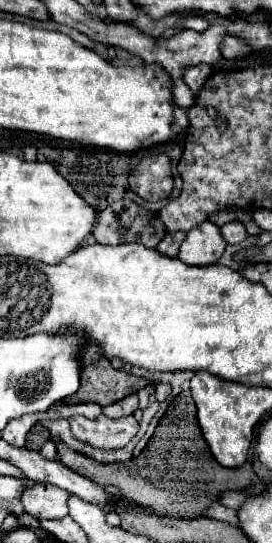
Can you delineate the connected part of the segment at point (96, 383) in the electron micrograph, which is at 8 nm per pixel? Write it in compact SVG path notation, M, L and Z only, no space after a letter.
M101 358L97 364L93 362L81 368L81 386L73 396L65 398L63 404L97 402L99 406L107 406L137 392L147 384L149 382L145 378L137 378L123 370L115 370L109 360Z

